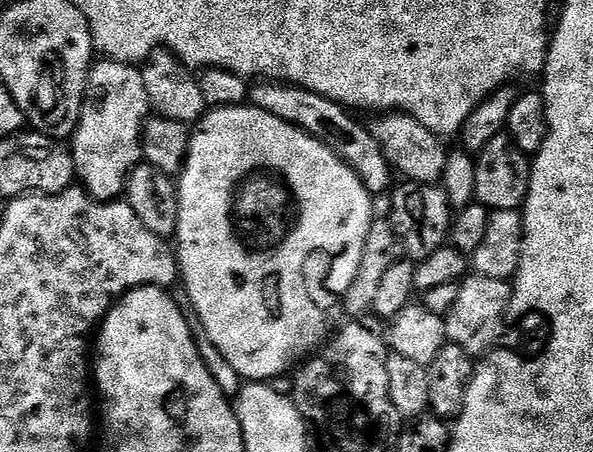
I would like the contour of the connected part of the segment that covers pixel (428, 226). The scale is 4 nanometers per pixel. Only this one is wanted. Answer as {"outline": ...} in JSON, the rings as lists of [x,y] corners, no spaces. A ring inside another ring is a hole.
{"outline":[[[413,181],[400,183],[395,186],[391,197],[392,225],[388,221],[373,220],[366,235],[366,247],[362,247],[358,275],[354,275],[354,283],[350,283],[350,291],[346,291],[344,296],[342,309],[347,316],[349,313],[349,318],[360,319],[365,316],[363,313],[372,313],[372,304],[382,279],[386,271],[394,267],[394,263],[405,260],[406,254],[415,262],[430,259],[434,251],[446,244],[452,232],[454,210],[448,202],[447,191],[439,184],[419,185]],[[404,249],[408,253],[404,253]]]}

